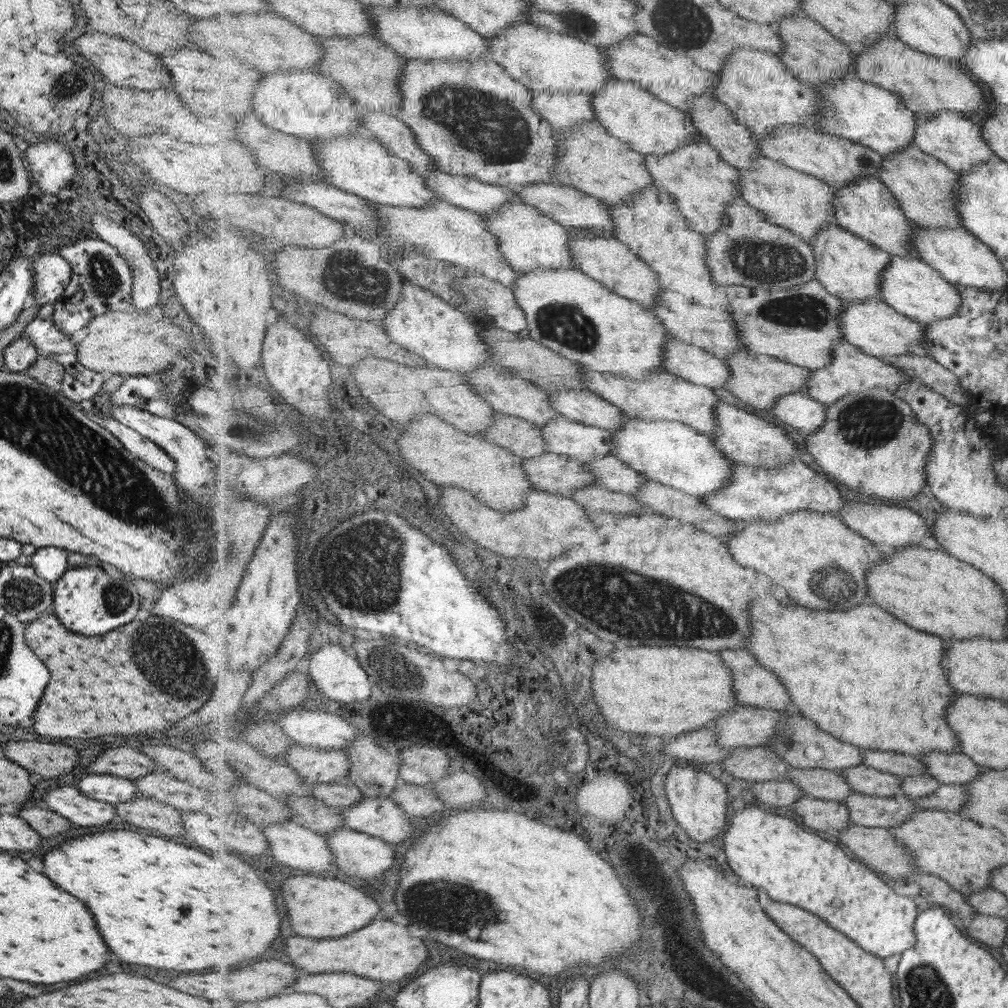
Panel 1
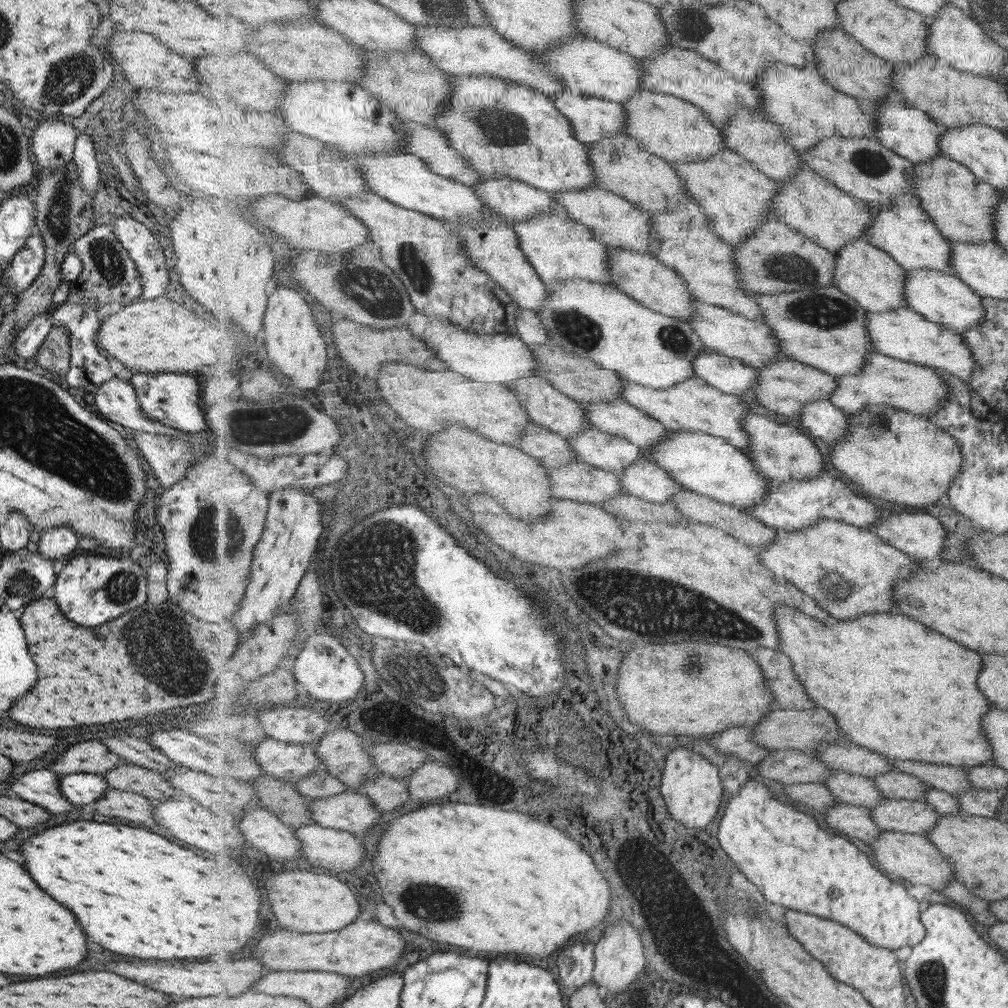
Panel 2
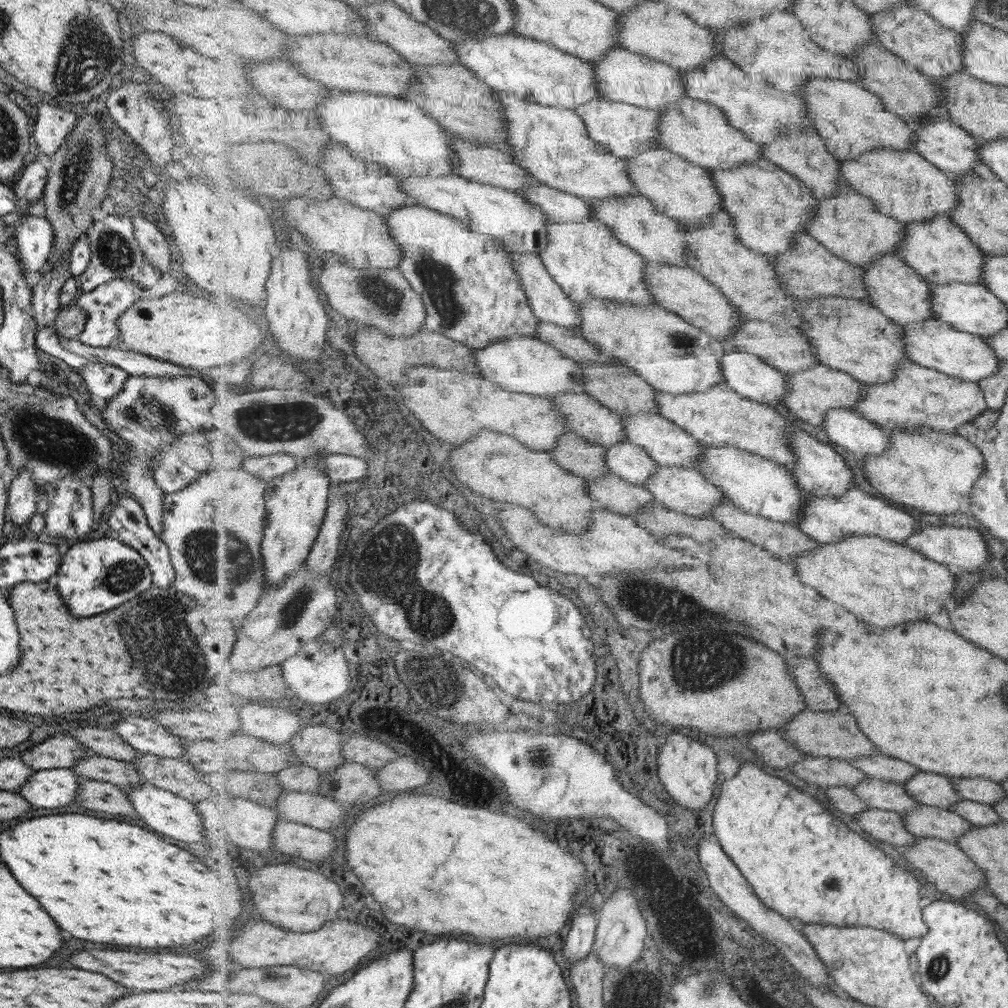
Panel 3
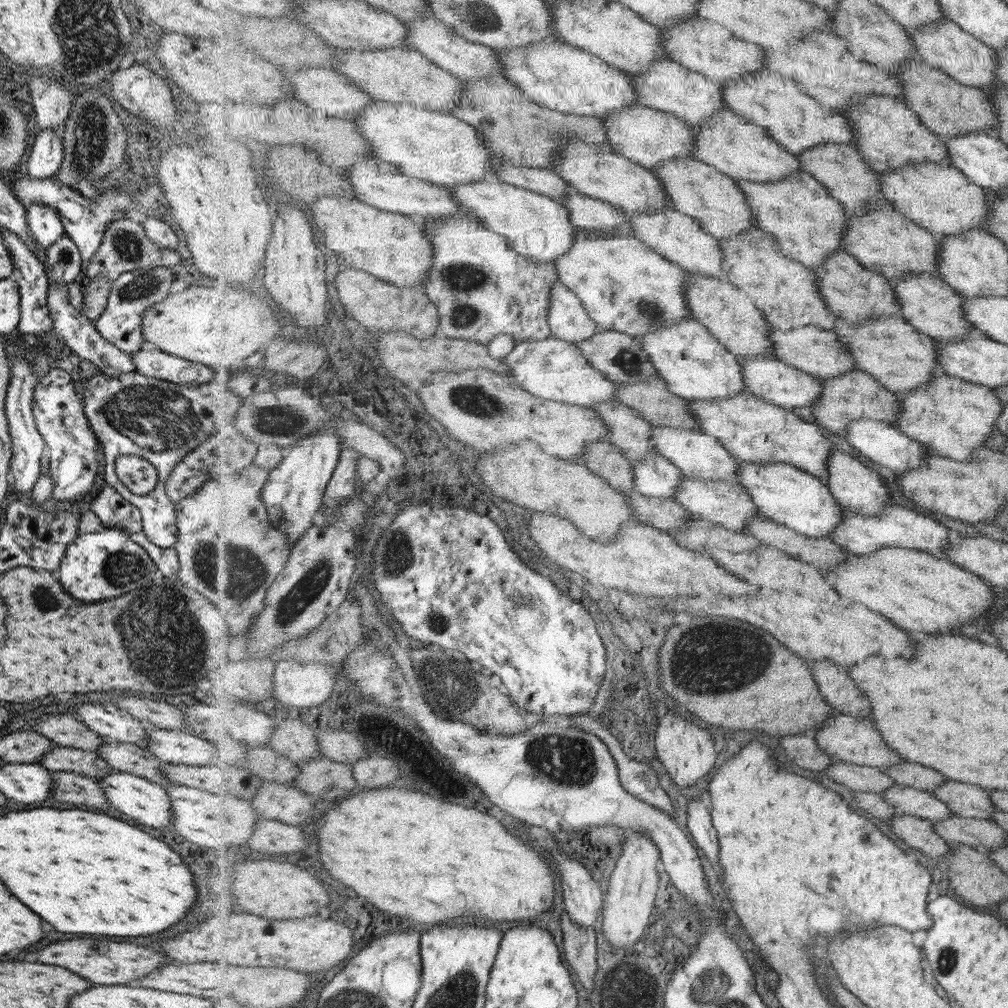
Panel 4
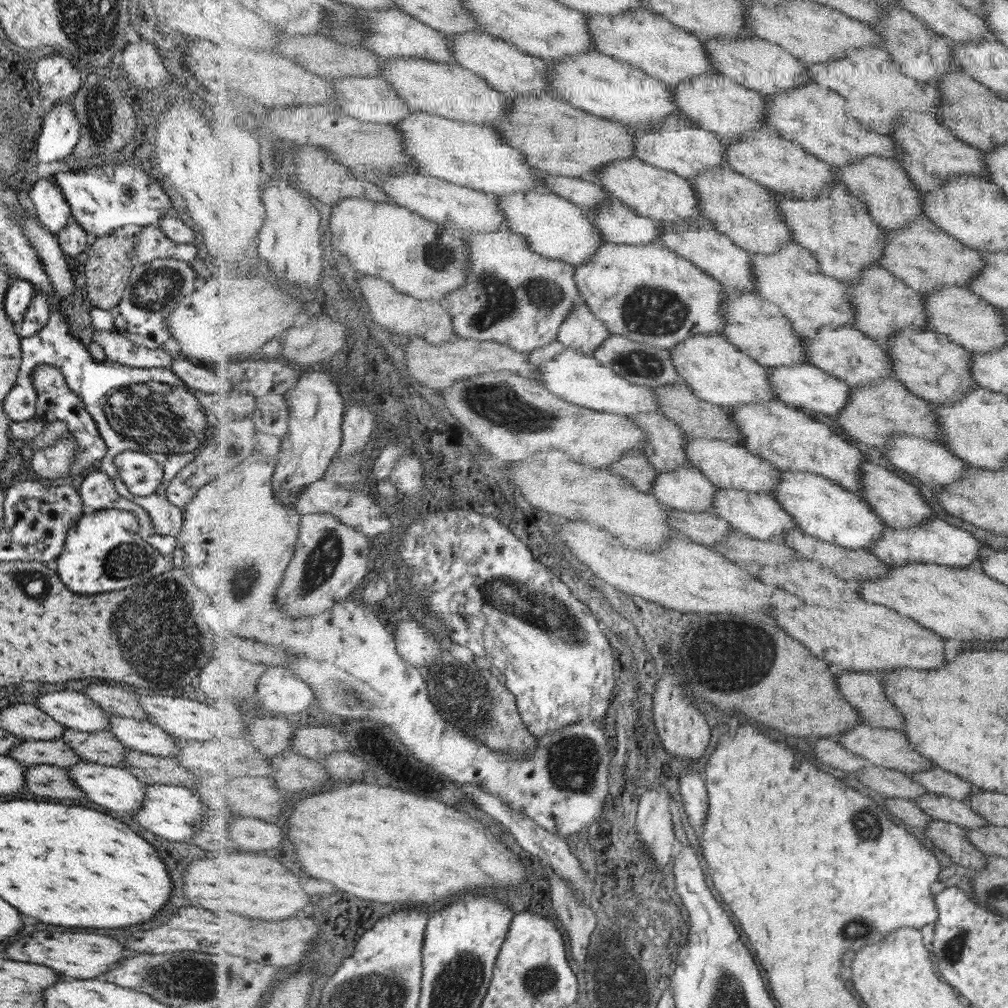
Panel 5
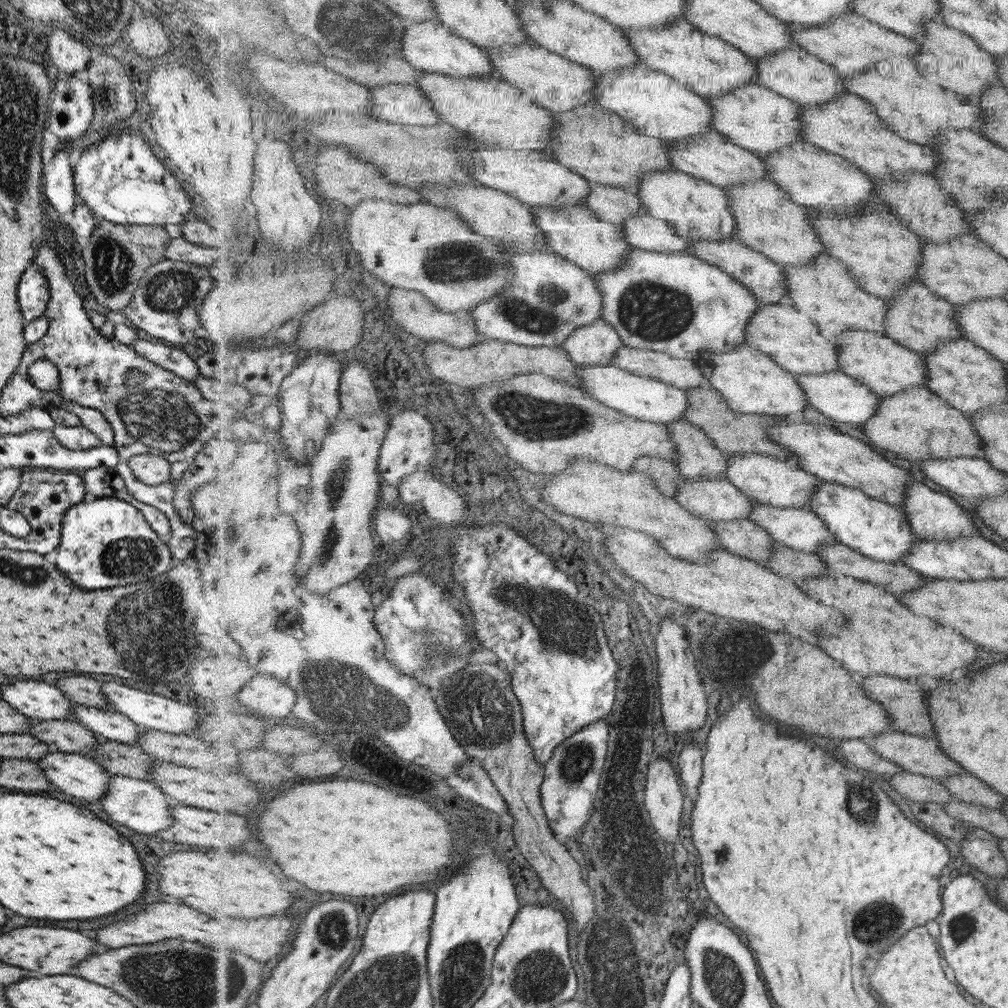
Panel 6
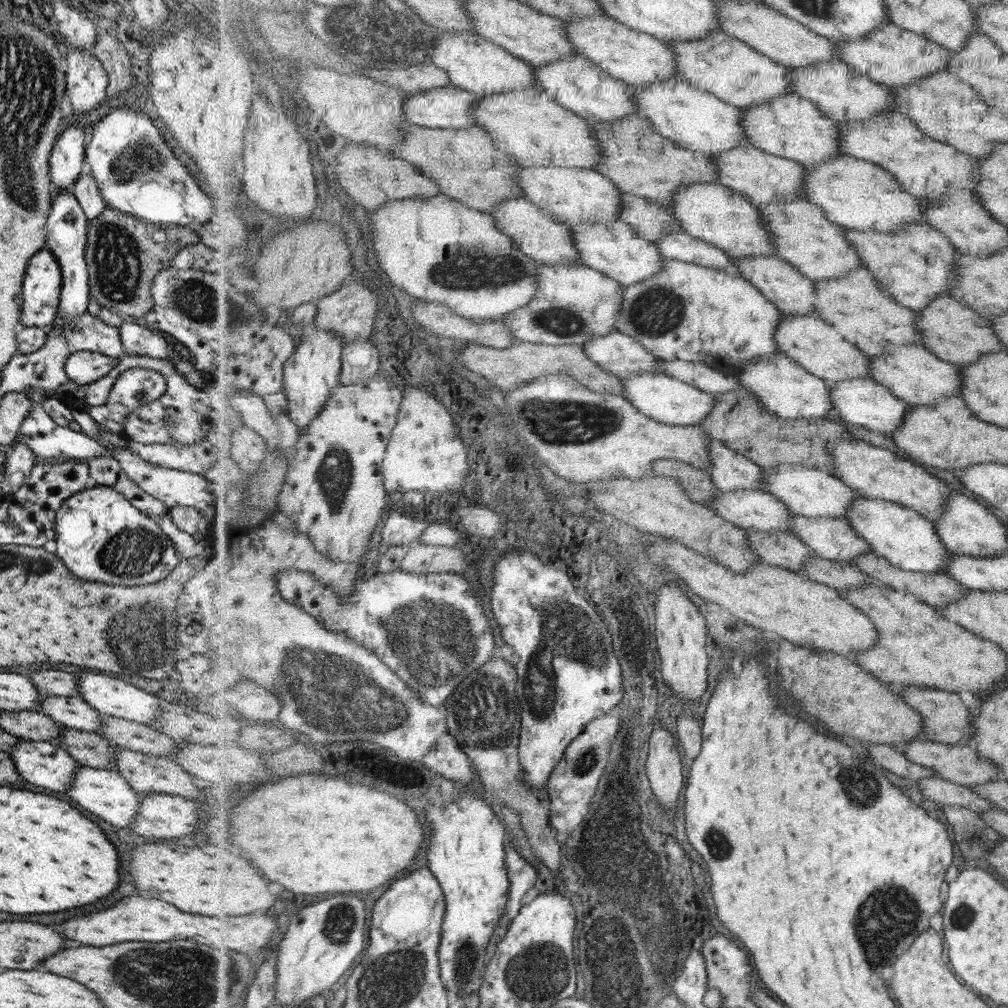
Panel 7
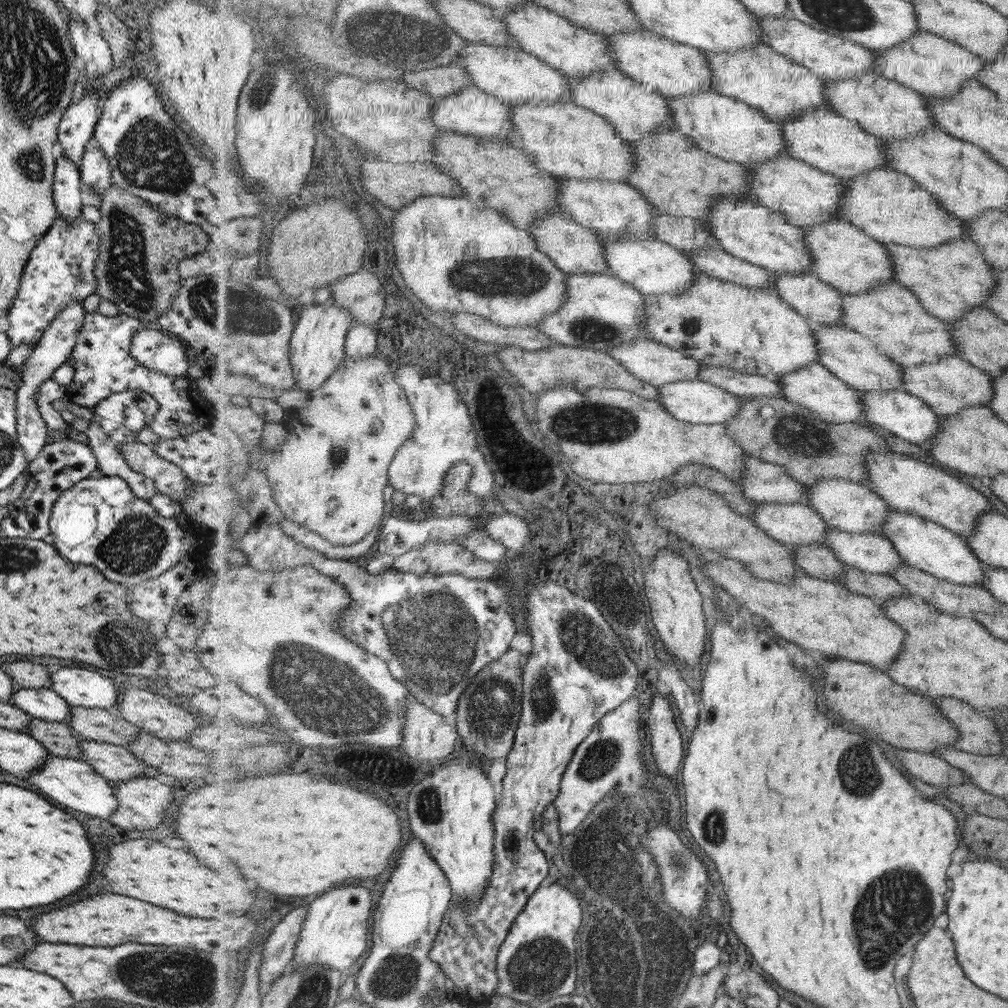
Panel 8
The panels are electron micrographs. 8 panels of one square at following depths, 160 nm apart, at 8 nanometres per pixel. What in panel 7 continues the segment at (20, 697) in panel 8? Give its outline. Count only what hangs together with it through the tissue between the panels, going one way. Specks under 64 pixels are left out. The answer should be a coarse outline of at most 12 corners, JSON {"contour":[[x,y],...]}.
{"contour":[[45,696],[37,710],[61,727],[98,732],[99,714],[80,697]]}

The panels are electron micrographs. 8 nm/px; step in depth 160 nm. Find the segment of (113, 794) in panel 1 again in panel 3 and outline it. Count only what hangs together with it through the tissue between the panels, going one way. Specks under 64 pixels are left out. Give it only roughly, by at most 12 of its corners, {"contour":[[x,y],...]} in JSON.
{"contour":[[33,771],[18,788],[33,808],[73,806],[81,777]]}

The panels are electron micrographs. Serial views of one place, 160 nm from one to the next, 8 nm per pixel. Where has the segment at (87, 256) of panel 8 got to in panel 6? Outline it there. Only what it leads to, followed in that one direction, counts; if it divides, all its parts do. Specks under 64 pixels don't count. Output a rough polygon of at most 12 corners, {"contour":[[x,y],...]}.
{"contour":[[29,263],[15,296],[25,322],[49,301],[47,277]]}

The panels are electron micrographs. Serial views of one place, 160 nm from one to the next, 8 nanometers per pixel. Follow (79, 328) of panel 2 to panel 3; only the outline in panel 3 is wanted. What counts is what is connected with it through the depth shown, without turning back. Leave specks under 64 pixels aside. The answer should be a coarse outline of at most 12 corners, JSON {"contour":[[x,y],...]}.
{"contour":[[114,278],[73,305],[86,312],[81,344],[118,340],[117,317],[141,296],[142,286]]}

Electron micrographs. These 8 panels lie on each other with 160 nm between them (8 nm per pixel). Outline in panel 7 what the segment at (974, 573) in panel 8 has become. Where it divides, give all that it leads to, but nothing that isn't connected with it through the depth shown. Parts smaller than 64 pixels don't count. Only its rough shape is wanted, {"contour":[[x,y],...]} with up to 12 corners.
{"contour":[[859,496],[847,520],[875,554],[943,573],[951,551],[934,521]]}

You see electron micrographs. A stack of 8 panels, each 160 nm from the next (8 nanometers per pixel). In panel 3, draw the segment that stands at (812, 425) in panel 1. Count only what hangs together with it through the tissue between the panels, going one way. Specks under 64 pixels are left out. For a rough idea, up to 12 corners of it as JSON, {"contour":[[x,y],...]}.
{"contour":[[854,409],[830,410],[828,438],[858,456],[892,448],[890,432]]}

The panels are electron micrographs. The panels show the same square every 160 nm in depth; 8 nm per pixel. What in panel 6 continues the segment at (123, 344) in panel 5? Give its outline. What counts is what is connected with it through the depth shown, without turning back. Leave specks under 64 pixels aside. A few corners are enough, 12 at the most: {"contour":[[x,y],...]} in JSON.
{"contour":[[145,341],[127,345],[149,362],[193,382],[194,350]]}

